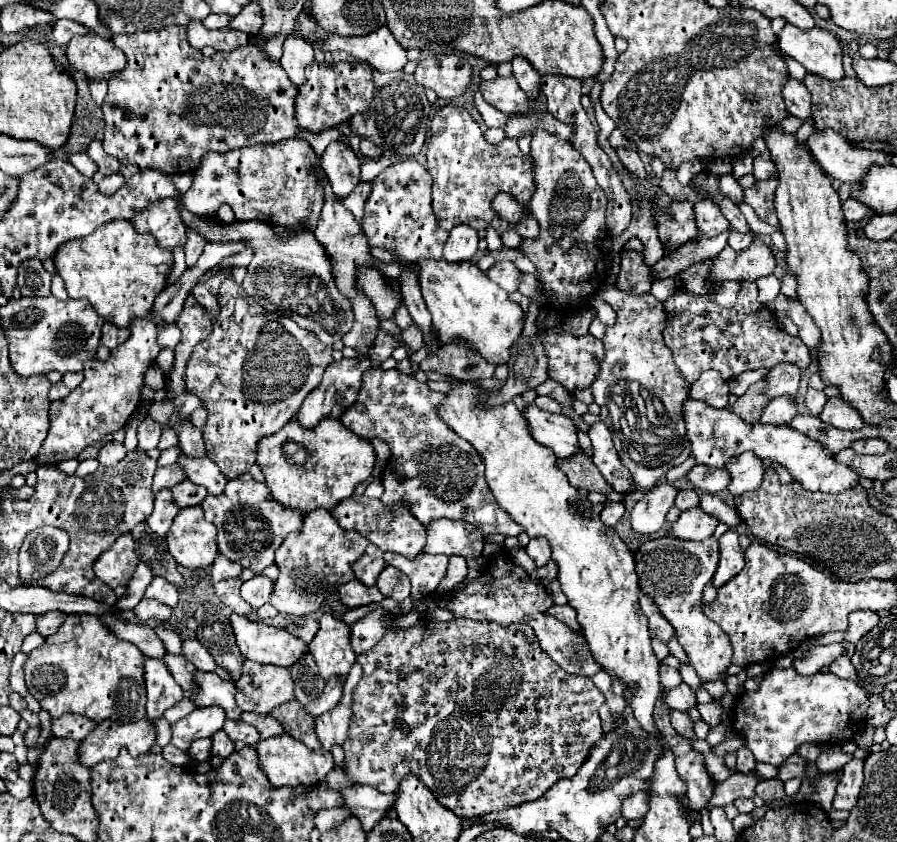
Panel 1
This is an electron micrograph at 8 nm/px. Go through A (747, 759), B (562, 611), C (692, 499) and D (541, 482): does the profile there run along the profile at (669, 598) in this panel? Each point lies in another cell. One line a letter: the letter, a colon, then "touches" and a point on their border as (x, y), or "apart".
A: apart
B: apart
C: apart
D: touches (635, 571)

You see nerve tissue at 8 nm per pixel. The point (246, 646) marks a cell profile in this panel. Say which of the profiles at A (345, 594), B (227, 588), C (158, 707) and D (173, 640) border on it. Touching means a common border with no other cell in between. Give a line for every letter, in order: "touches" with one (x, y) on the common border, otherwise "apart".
A: apart
B: touches (239, 614)
C: apart
D: apart

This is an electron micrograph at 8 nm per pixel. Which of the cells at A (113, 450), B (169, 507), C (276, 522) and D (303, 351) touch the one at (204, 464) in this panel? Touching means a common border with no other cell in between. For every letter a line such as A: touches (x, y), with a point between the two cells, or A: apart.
A: apart
B: apart
C: touches (221, 492)
D: touches (217, 466)

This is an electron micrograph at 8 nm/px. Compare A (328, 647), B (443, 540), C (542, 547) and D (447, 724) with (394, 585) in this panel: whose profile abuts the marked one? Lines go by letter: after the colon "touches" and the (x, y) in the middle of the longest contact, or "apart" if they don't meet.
A: apart
B: apart
C: apart
D: apart

